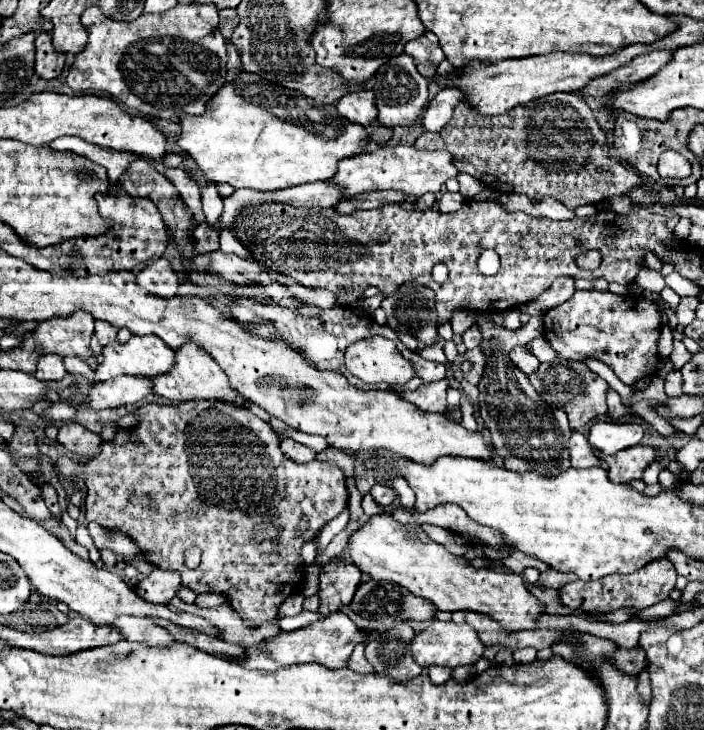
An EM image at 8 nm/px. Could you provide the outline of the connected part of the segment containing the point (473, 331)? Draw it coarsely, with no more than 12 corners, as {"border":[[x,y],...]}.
{"border":[[477,325],[463,335],[467,349],[481,343],[481,331]]}

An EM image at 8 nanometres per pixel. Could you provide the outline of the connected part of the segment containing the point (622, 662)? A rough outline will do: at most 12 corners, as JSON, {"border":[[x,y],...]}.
{"border":[[641,647],[607,657],[621,673],[637,677],[647,667]]}

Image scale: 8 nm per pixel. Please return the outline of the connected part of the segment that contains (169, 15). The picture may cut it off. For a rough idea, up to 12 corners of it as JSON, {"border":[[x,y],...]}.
{"border":[[213,3],[111,21],[67,85],[179,123],[225,85]]}

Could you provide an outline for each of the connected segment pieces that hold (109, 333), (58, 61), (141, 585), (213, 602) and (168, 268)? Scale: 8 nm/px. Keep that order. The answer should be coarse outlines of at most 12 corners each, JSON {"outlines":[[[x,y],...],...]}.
{"outlines":[[[95,323],[95,337],[105,347],[115,341],[117,329]],[[49,33],[35,37],[35,73],[55,79],[65,67],[65,55],[53,51]],[[155,567],[135,585],[141,599],[167,605],[179,589],[177,571]],[[206,593],[197,596],[195,604],[214,607],[227,603],[220,593]],[[169,259],[145,265],[137,283],[149,293],[169,299],[181,277]]]}

